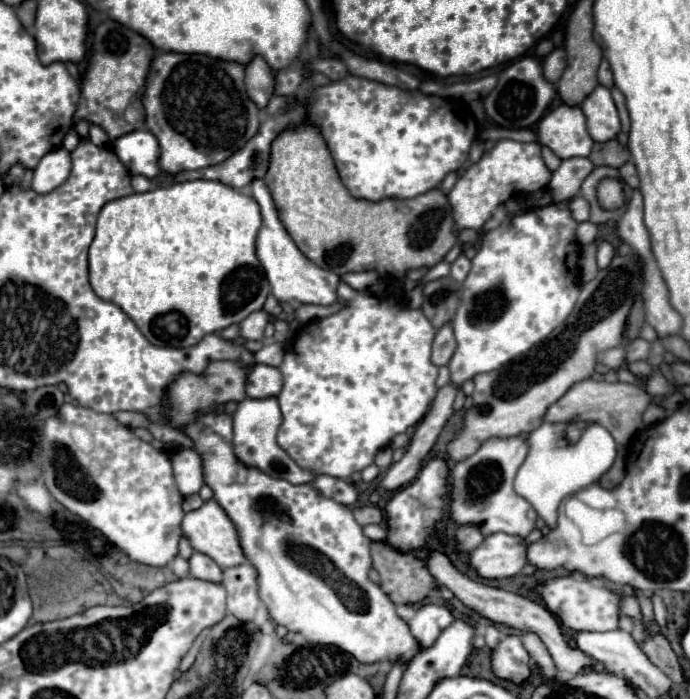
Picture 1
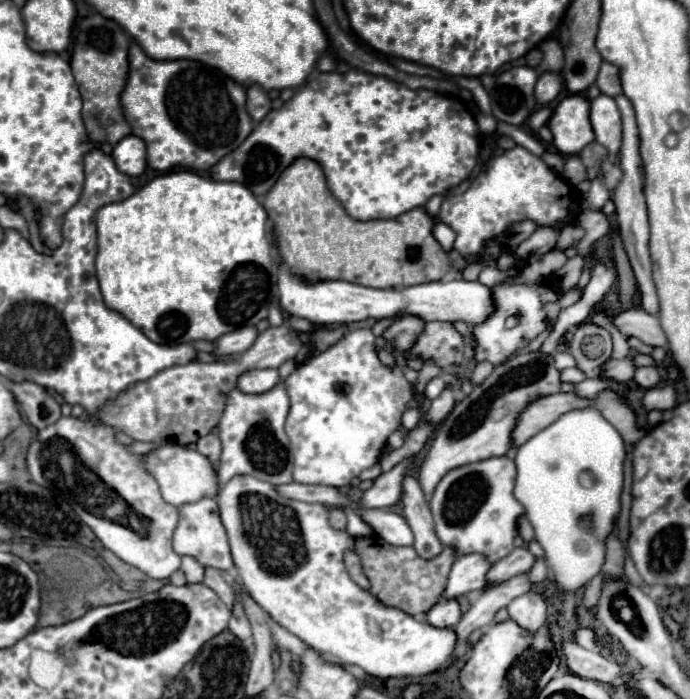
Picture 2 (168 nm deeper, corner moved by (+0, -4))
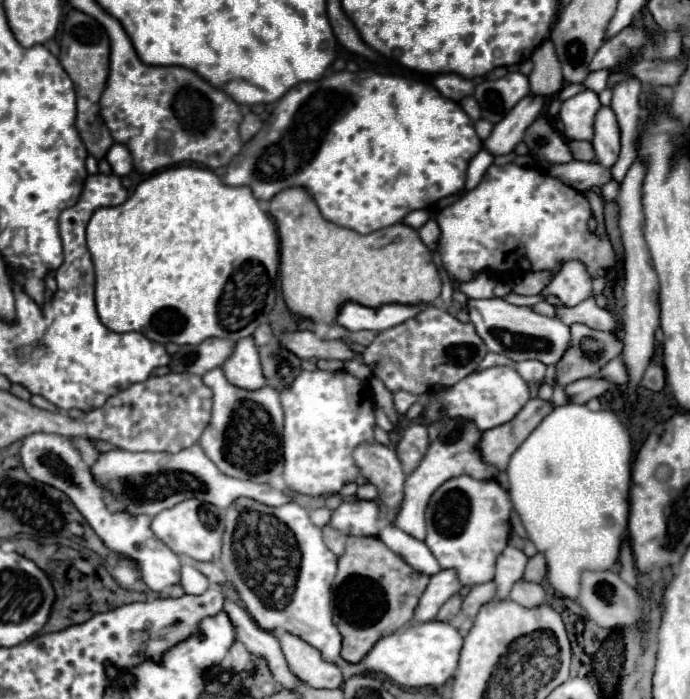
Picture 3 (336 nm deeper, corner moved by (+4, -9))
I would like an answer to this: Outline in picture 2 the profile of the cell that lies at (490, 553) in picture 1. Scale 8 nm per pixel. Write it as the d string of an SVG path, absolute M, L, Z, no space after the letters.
M468 553L468 555L456 557L452 571L448 575L448 585L446 585L444 597L454 599L464 593L482 589L486 585L486 575L488 575L490 567L492 567L492 563L490 563L490 559L486 559L486 555Z

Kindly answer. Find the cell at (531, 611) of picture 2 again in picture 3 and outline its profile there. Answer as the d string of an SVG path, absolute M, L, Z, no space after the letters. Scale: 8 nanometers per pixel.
M524 578L518 580L510 592L510 600L522 604L522 606L538 606L544 602L544 588L536 582L526 582Z

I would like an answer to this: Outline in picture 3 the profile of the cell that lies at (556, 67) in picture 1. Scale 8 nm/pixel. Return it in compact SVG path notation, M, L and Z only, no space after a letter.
M526 96L522 98L508 114L506 120L500 120L492 134L484 140L484 150L488 150L492 156L510 154L514 146L522 140L526 128L536 120L536 116L544 108L542 96Z

